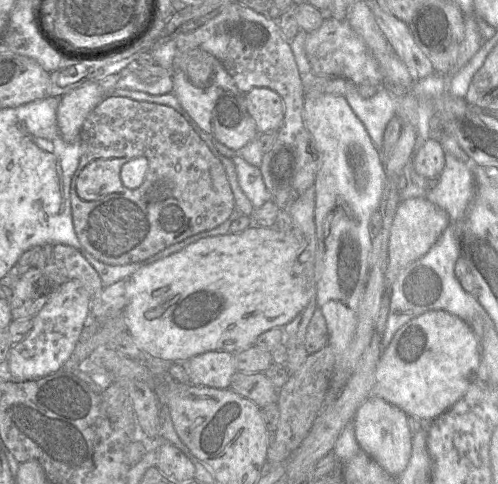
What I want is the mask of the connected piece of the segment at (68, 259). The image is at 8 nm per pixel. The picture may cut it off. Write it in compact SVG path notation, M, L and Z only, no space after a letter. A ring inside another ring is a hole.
M56 244L53 253L54 263L68 277L68 280L80 280L91 298L102 290L103 285L98 273L80 251L72 246Z

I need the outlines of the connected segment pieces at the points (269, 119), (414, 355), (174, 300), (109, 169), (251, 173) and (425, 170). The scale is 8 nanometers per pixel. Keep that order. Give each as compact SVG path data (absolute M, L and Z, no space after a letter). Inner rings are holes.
M255 87L244 94L244 104L259 134L280 129L284 104L278 93L266 87Z
M428 311L404 324L383 350L375 371L372 394L384 399L424 423L450 409L478 378L481 343L473 329L461 318L446 311Z
M249 226L245 230L224 235L208 236L190 243L180 251L168 255L150 264L144 265L126 280L127 305L123 317L128 333L144 356L167 361L185 361L210 351L225 351L236 354L254 345L259 335L267 330L283 328L295 318L307 303L307 278L299 257L305 247L301 231L293 227L290 231L279 231L273 227Z
M107 158L88 163L77 178L78 196L84 201L93 201L107 194L129 191L123 185L120 175L122 166L129 160Z
M235 152L231 158L235 165L238 184L252 203L254 209L272 199L268 192L259 167L253 166Z
M428 138L415 151L412 162L420 176L427 179L440 176L445 167L445 151L438 140Z

